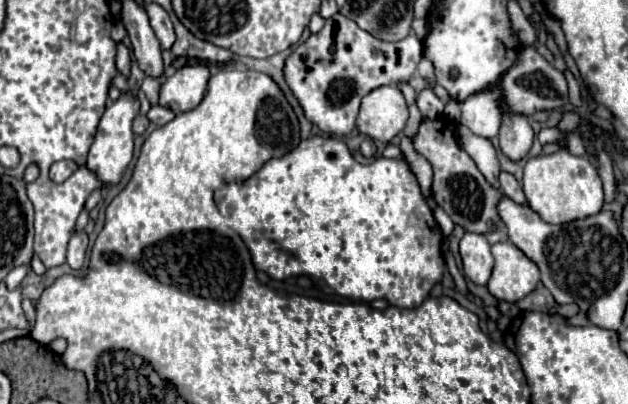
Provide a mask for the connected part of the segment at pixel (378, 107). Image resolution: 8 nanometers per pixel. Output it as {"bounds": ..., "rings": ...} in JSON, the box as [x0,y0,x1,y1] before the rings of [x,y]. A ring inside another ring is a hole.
{"bounds":[357,86,407,142],"rings":[[[379,86],[361,100],[361,112],[357,114],[357,128],[361,134],[391,142],[407,124],[407,104],[397,86]]]}

